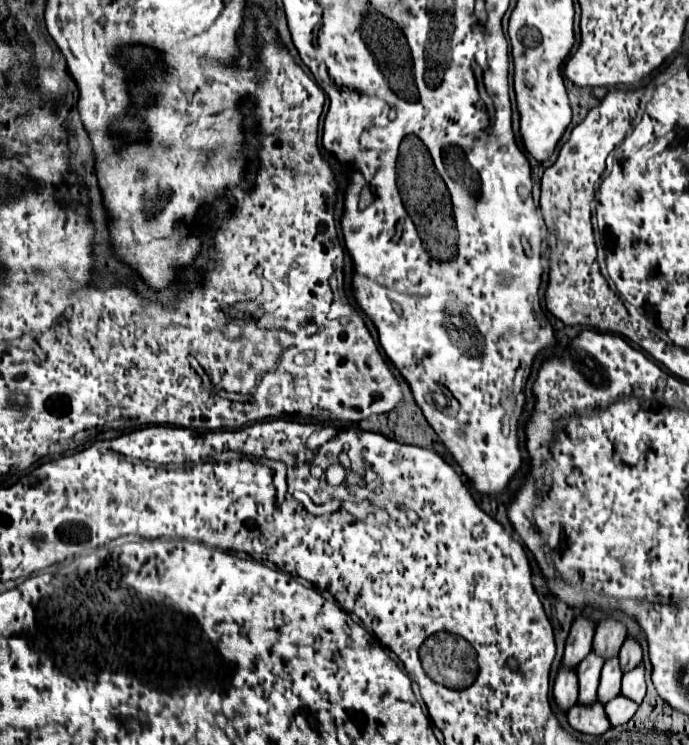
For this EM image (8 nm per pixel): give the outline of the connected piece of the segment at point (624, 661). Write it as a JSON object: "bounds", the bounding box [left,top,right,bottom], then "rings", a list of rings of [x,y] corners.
{"bounds":[620,639,642,673],"rings":[[[626,639],[620,649],[620,669],[624,673],[628,673],[628,671],[632,671],[632,667],[638,667],[640,661],[642,661],[642,649],[640,649],[638,641]]]}

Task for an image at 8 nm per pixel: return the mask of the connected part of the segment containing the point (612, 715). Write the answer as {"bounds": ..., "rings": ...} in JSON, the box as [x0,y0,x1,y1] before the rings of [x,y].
{"bounds":[604,695,638,727],"rings":[[[618,695],[616,699],[612,699],[612,701],[604,707],[604,711],[606,711],[608,721],[610,721],[612,727],[626,725],[626,723],[634,717],[636,709],[638,709],[638,705],[636,705],[634,701],[630,701],[630,699],[626,699],[624,695]]]}

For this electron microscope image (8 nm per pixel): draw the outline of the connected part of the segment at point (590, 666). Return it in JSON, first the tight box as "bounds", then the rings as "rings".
{"bounds":[576,651,604,705],"rings":[[[594,651],[578,665],[576,675],[578,675],[578,701],[582,705],[592,705],[596,703],[596,689],[598,689],[598,679],[600,679],[600,669],[604,665],[604,659],[598,657]]]}

